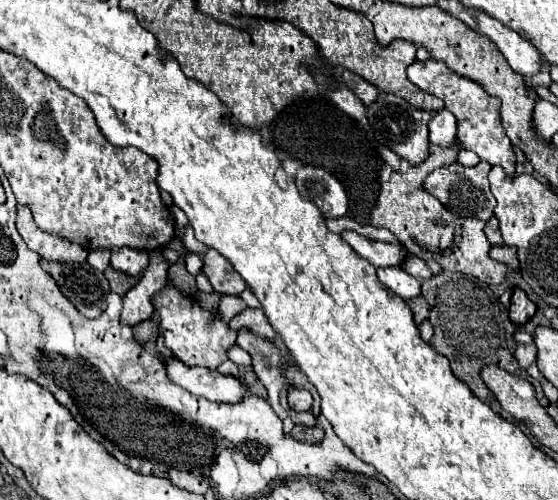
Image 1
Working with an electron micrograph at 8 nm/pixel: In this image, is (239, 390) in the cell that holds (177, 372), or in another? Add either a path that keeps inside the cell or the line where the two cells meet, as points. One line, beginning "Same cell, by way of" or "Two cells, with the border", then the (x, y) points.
Same cell, by way of (194, 386)

